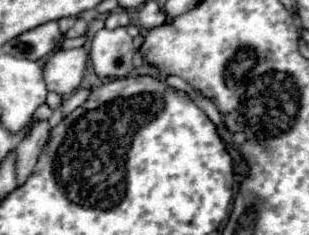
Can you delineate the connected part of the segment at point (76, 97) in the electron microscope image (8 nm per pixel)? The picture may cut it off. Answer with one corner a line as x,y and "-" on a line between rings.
79,88
72,93
71,96
62,104
64,116
70,114
74,109
82,105
82,103
84,103
88,98
89,94
90,90
84,88

